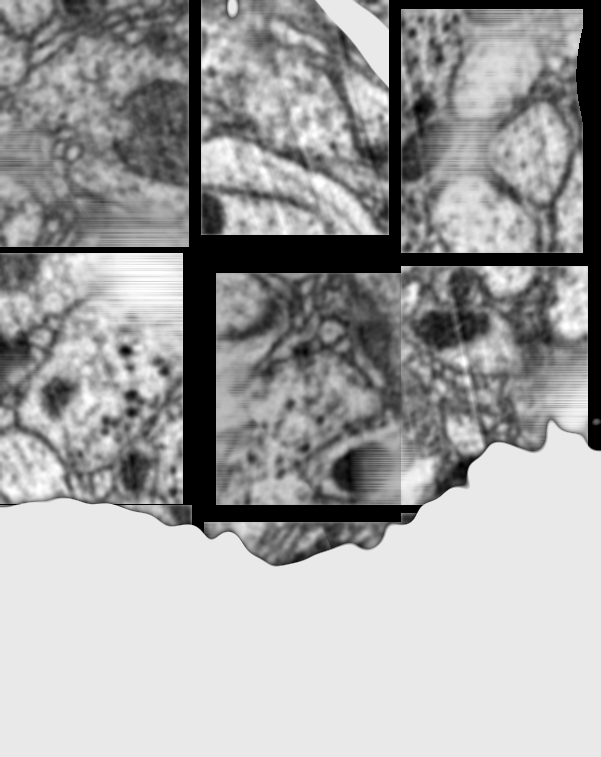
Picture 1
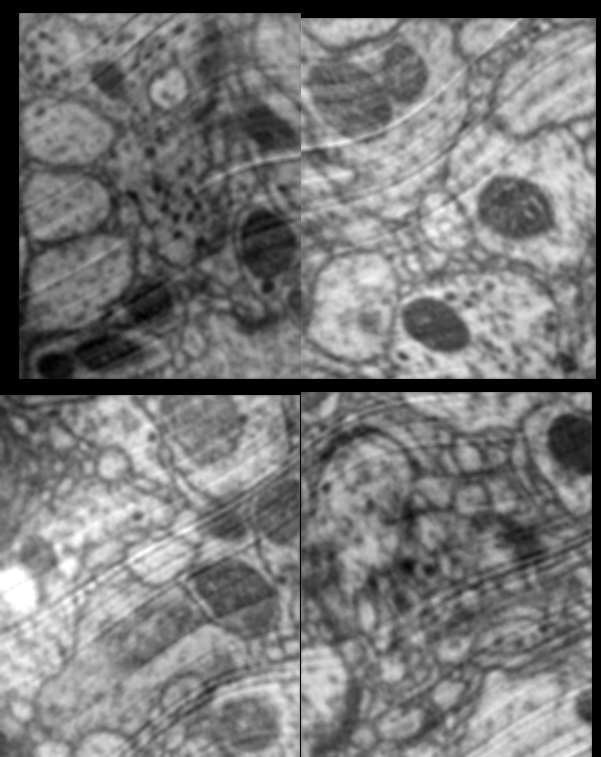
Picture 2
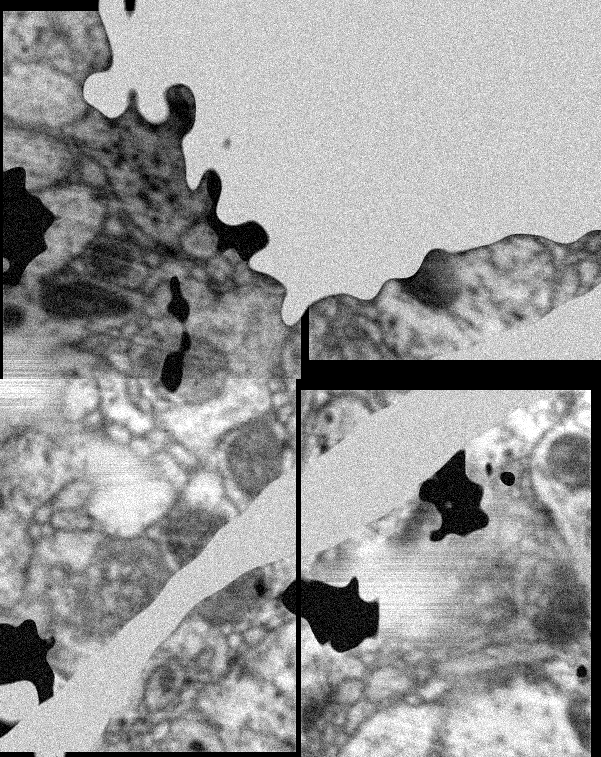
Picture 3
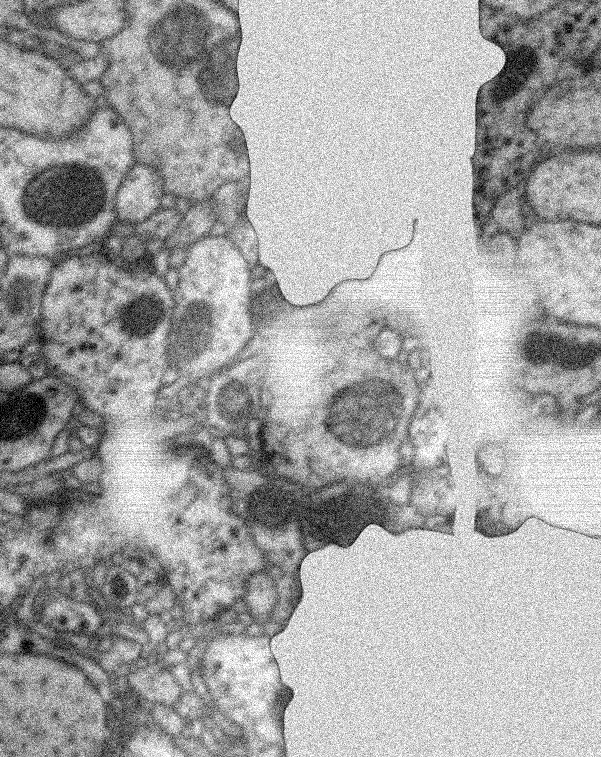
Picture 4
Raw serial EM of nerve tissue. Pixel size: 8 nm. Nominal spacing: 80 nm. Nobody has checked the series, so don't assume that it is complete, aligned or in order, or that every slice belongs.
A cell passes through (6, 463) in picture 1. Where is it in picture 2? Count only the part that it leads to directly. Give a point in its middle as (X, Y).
(355, 292)

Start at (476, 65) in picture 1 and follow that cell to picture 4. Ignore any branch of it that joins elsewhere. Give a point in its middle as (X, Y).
(580, 113)

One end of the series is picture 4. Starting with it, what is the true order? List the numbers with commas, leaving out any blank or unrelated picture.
4, 2, 3, 1

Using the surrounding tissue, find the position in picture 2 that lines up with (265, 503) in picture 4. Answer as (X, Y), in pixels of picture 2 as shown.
(287, 500)

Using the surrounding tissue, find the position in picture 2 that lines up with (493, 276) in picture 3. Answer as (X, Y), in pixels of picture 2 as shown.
(501, 323)

